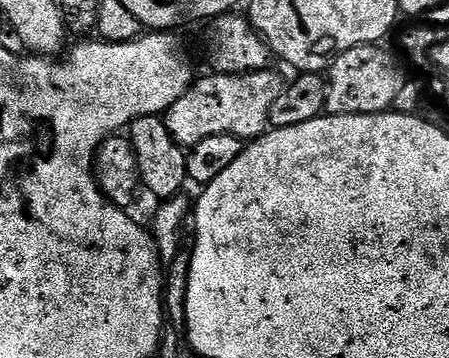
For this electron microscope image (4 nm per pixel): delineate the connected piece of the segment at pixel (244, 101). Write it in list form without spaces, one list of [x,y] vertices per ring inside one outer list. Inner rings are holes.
[[[266,70],[239,75],[208,74],[204,80],[196,79],[187,92],[167,109],[165,119],[169,134],[176,142],[190,146],[213,134],[229,134],[250,142],[268,131],[271,119],[269,110],[281,98],[285,79],[279,72]]]

